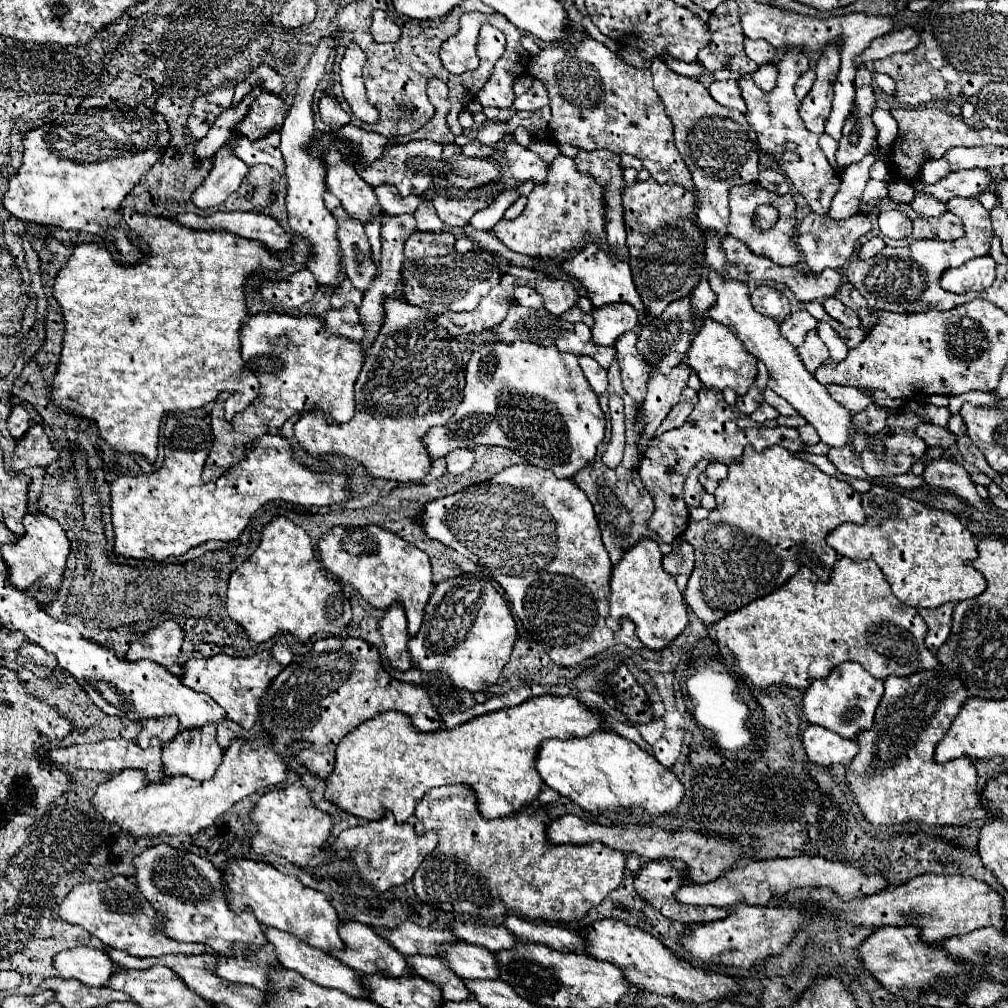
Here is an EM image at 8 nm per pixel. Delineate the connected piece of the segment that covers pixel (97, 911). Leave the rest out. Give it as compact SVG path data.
M116 875L110 881L102 881L102 883L82 883L76 885L64 899L64 903L60 905L60 917L66 919L68 923L76 923L80 927L84 927L92 937L100 939L104 945L112 947L112 949L120 949L126 951L134 957L162 957L162 955L202 955L206 953L206 947L202 943L180 943L170 939L164 929L162 929L162 919L160 915L156 915L156 909L152 907L152 903L138 891L136 883L124 875Z

